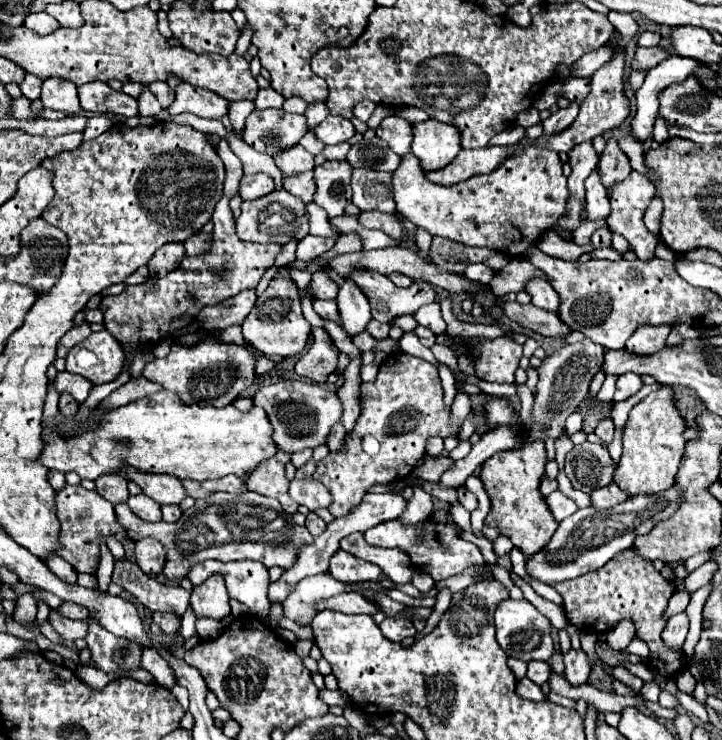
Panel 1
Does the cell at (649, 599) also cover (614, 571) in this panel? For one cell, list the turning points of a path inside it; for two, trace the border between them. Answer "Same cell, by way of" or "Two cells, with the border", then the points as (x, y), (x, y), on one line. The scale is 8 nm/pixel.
Same cell, by way of (641, 591)

